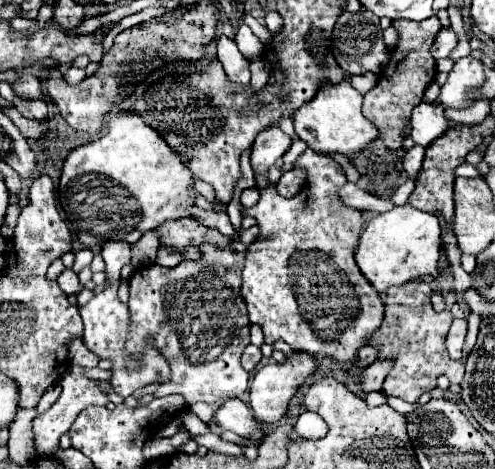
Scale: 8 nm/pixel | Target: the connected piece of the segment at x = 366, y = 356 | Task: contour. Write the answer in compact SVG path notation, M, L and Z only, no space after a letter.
M364 346L364 350L360 350L360 354L358 354L358 364L354 366L354 368L364 368L364 366L370 366L376 358L378 358L378 352L380 352L380 348L378 346Z

